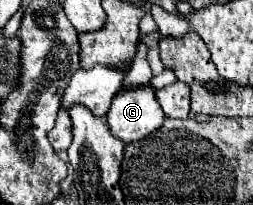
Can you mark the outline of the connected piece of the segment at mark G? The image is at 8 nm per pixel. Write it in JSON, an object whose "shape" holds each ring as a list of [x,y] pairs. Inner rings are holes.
{"shape":[[[152,86],[128,88],[118,92],[106,118],[110,132],[126,144],[146,138],[164,122],[162,108],[154,98]]]}

